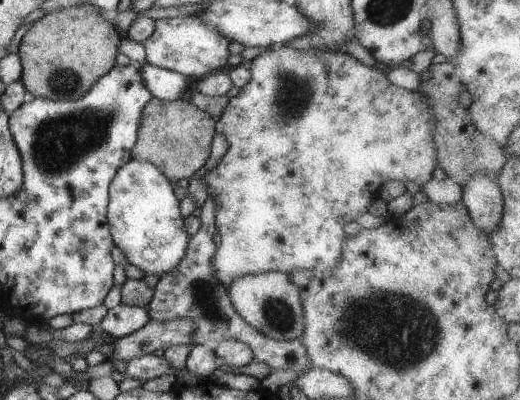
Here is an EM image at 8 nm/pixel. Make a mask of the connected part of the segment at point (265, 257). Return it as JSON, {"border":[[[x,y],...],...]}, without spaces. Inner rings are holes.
{"border":[[[287,45],[269,46],[255,58],[247,61],[249,81],[239,87],[237,95],[228,99],[214,130],[221,133],[227,141],[227,149],[208,173],[203,174],[209,196],[214,198],[214,224],[220,241],[215,250],[212,266],[216,278],[226,289],[239,276],[262,271],[283,272],[289,275],[293,270],[323,271],[334,268],[341,257],[344,239],[343,225],[354,221],[373,201],[373,193],[365,185],[381,185],[384,181],[415,181],[419,186],[431,178],[431,172],[437,166],[436,151],[432,140],[432,111],[423,94],[417,90],[406,90],[395,87],[381,73],[381,67],[367,67],[345,52],[327,50],[296,50]]]}

